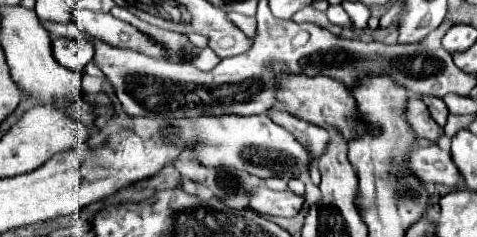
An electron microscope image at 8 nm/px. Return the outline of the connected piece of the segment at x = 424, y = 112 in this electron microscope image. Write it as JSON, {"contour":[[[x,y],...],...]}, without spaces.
{"contour":[[[408,98],[408,106],[406,106],[406,118],[408,118],[408,124],[412,126],[412,130],[422,136],[422,138],[428,138],[428,140],[438,140],[442,136],[442,128],[436,126],[436,122],[432,122],[430,114],[428,114],[428,108],[422,100],[418,98]]]}

